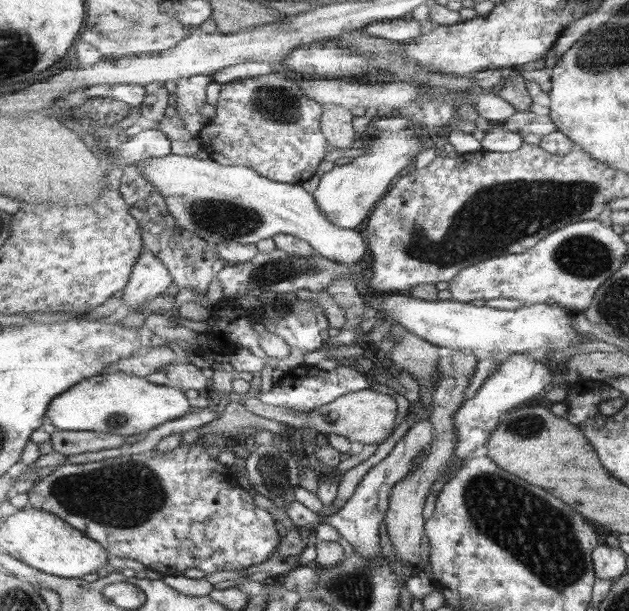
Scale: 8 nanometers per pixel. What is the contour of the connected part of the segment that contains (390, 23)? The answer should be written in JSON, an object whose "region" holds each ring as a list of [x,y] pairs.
{"region":[[[404,18],[400,19],[386,19],[386,21],[372,21],[362,30],[387,40],[403,43],[416,39],[424,33],[422,25],[416,19],[405,21]]]}

